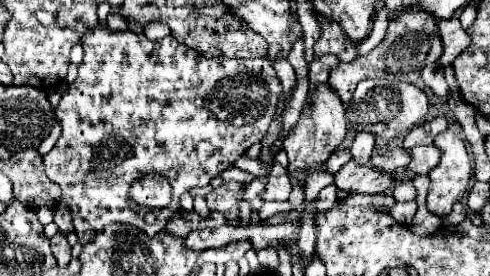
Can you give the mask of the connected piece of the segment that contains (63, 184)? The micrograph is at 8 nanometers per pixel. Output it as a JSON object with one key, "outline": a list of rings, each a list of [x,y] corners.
{"outline":[[[98,22],[94,28],[90,28],[84,36],[82,36],[82,46],[84,46],[84,60],[82,64],[78,66],[78,78],[70,84],[70,90],[62,96],[60,104],[56,106],[56,116],[62,124],[62,136],[58,138],[58,142],[54,144],[54,148],[44,156],[44,166],[46,166],[46,176],[56,182],[60,188],[62,188],[62,202],[66,202],[70,208],[72,208],[72,220],[74,220],[74,230],[78,234],[78,242],[84,246],[88,244],[88,240],[92,240],[92,236],[96,232],[100,232],[106,224],[114,224],[114,222],[120,222],[120,224],[132,224],[140,230],[144,230],[144,234],[148,236],[154,236],[158,234],[160,230],[164,230],[166,226],[166,220],[168,218],[156,218],[154,224],[146,224],[144,222],[144,214],[142,208],[138,208],[130,198],[128,198],[128,188],[134,180],[150,174],[150,172],[156,172],[156,174],[162,174],[166,176],[168,180],[172,180],[172,186],[176,186],[176,202],[178,198],[188,192],[190,188],[200,188],[200,186],[206,186],[212,178],[220,176],[222,170],[230,168],[244,152],[246,148],[250,148],[252,144],[260,142],[264,136],[266,136],[266,130],[270,126],[270,120],[274,118],[276,114],[276,106],[278,106],[278,98],[280,98],[280,92],[282,92],[282,84],[276,76],[276,70],[272,68],[272,62],[270,60],[260,60],[260,58],[248,58],[248,60],[234,60],[234,58],[204,58],[200,54],[196,54],[192,48],[186,48],[184,44],[176,42],[174,36],[166,36],[164,40],[160,42],[152,42],[148,40],[144,34],[136,34],[136,32],[130,32],[130,30],[124,30],[124,32],[112,32],[108,28],[106,22]]]}

